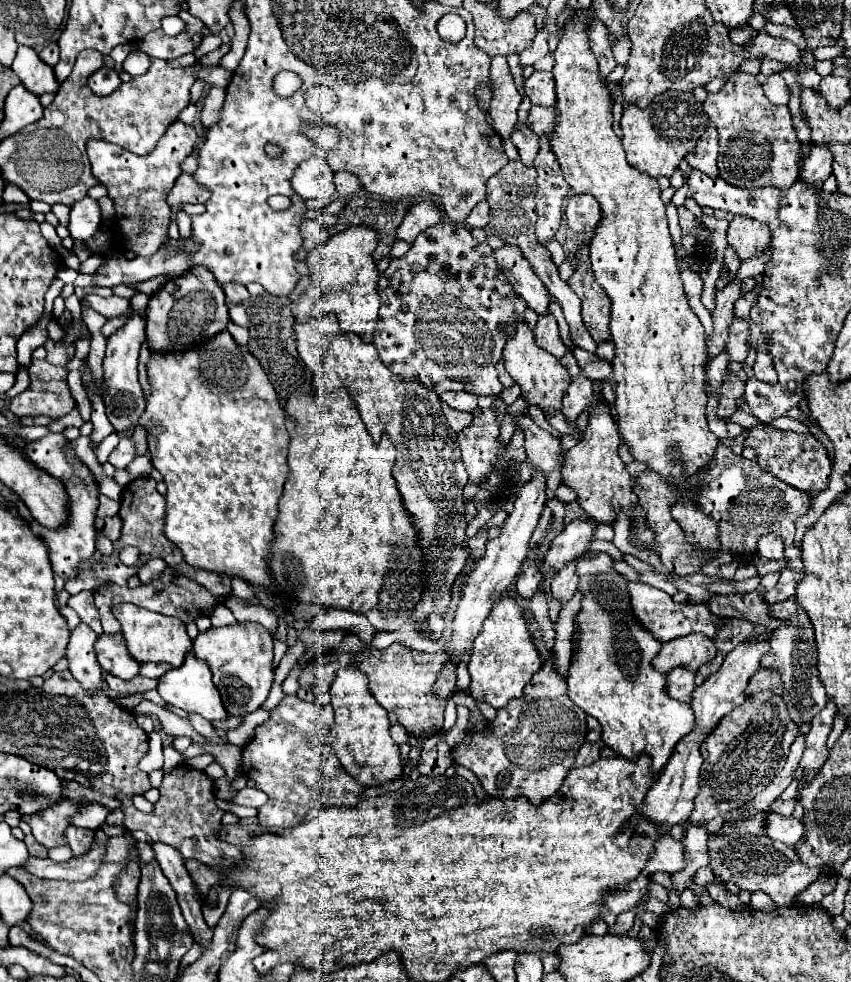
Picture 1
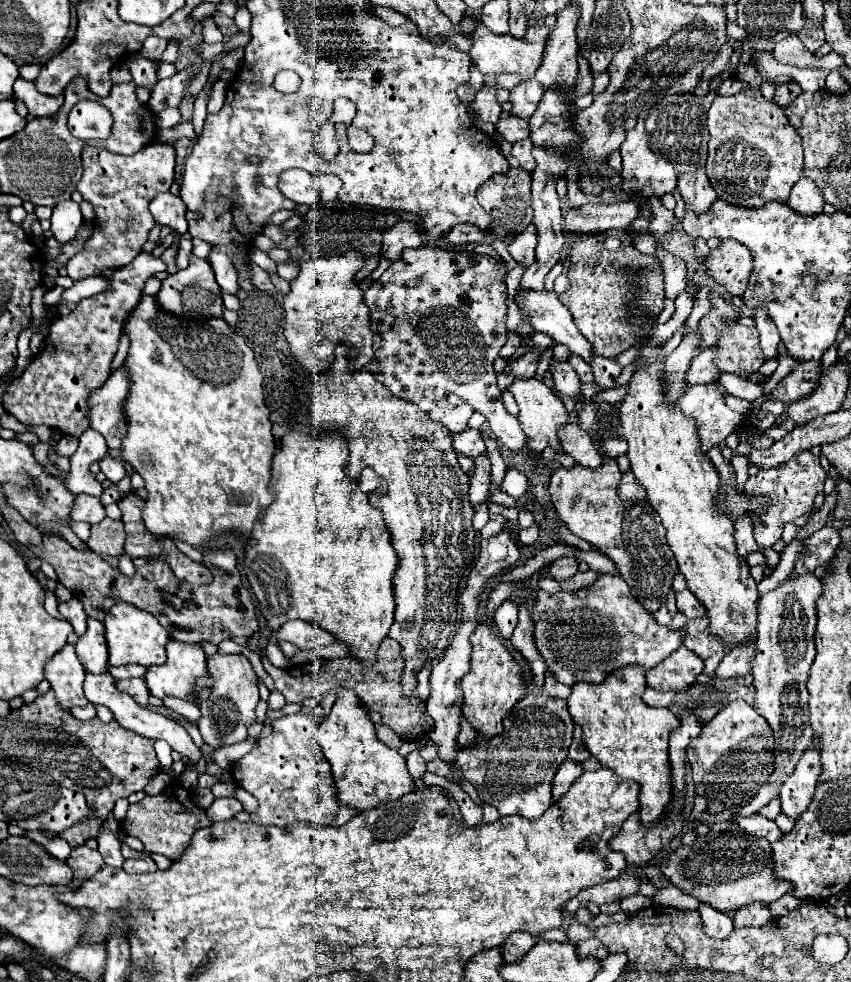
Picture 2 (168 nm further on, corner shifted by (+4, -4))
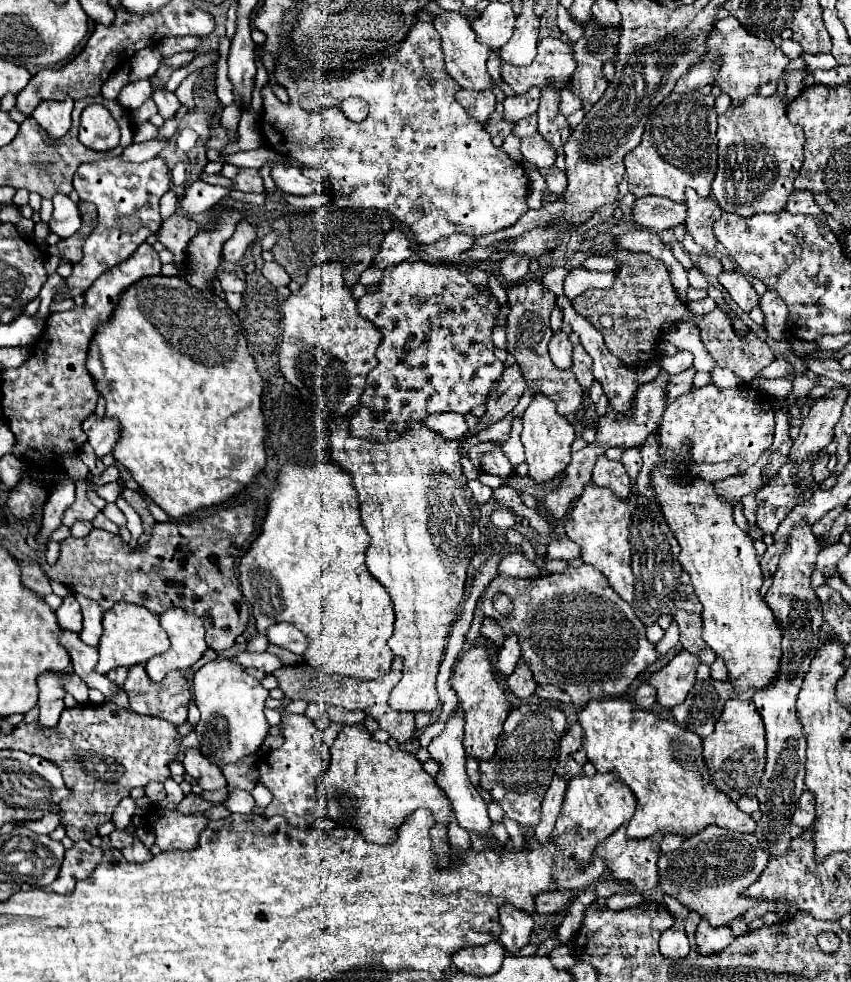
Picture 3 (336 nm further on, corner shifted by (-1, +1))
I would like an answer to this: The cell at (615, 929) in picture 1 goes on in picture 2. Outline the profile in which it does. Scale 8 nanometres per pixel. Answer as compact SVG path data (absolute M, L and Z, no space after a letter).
M589 938L589 940L579 942L577 952L581 952L581 956L597 956L599 960L603 960L609 954L605 944L601 940L597 940L597 938Z

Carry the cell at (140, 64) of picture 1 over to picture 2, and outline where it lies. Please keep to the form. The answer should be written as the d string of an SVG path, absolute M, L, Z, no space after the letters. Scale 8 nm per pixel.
M131 56L129 60L129 70L133 76L133 82L137 86L149 86L149 90L153 90L155 82L157 82L157 72L155 72L155 62L143 56Z

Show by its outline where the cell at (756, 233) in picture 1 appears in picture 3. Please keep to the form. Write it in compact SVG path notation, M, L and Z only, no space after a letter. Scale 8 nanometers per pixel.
M720 273L718 275L720 285L730 293L732 301L744 311L750 313L756 305L758 305L758 293L756 289L750 285L750 281L742 275L742 273Z

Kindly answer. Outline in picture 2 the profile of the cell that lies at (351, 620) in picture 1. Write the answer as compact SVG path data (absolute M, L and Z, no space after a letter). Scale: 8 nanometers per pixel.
M307 620L285 622L279 628L279 640L289 640L303 650L315 650L315 648L329 646L329 644L337 642L337 638L333 638L331 632L327 632L323 628L317 628L315 624L311 624Z

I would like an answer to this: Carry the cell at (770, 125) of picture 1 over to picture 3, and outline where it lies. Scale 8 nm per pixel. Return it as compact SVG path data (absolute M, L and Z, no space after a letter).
M752 95L746 103L730 107L718 117L718 175L712 183L712 197L722 207L722 211L736 213L738 217L752 217L758 213L780 213L786 205L788 195L794 191L794 179L802 167L804 159L804 135L800 127L794 127L786 119L786 105L780 95L770 99Z

